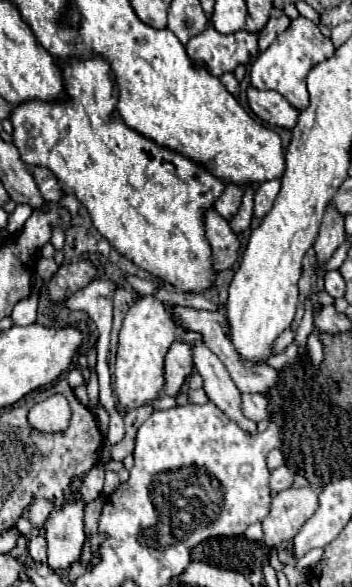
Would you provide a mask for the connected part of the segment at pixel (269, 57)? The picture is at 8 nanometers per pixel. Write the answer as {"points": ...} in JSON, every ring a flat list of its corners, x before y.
{"points":[[297,17,291,21,291,25,277,35,277,39,273,41,273,45,263,51,253,67,251,67,251,85,261,89,261,81,265,85,265,89,273,89,277,93,281,93,295,109,303,111,309,105,309,93,305,87,305,77,309,73,311,67,315,67,317,63,329,59,335,53,335,47,331,43,329,37,321,35,319,27,315,23,311,23,305,17]]}

